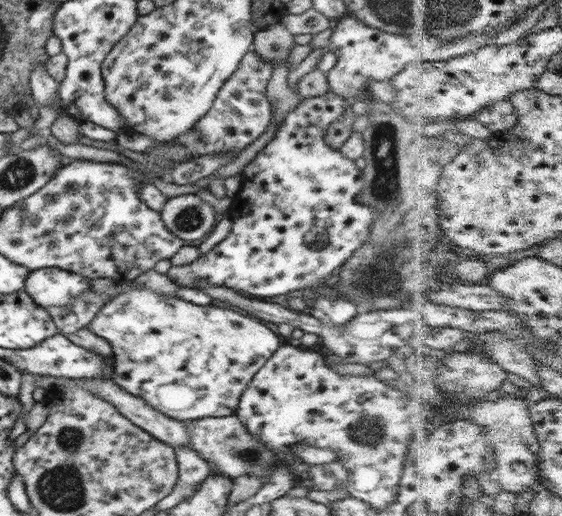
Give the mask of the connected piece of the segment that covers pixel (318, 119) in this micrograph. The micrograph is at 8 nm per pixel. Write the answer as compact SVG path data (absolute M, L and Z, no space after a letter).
M330 91L319 97L303 98L292 111L285 114L283 124L273 140L261 149L242 170L240 190L243 201L241 217L232 215L231 232L209 252L201 254L189 264L172 265L167 276L181 288L191 288L194 282L225 286L235 291L244 291L254 299L274 295L298 294L311 291L324 278L341 265L367 241L369 227L375 217L373 207L362 201L365 185L364 170L355 166L355 161L346 158L340 150L325 145L324 135L329 125L340 119L349 101Z

